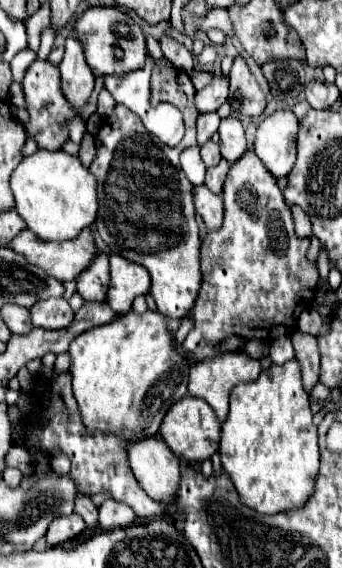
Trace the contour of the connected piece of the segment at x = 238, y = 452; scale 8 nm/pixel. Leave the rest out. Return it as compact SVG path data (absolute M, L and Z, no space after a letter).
M296 359L284 365L272 365L270 369L262 371L256 381L234 387L230 397L230 413L222 425L220 459L222 469L230 477L240 501L258 513L286 513L292 509L302 509L304 503L308 503L320 469L320 451L308 393L302 387L300 365Z

